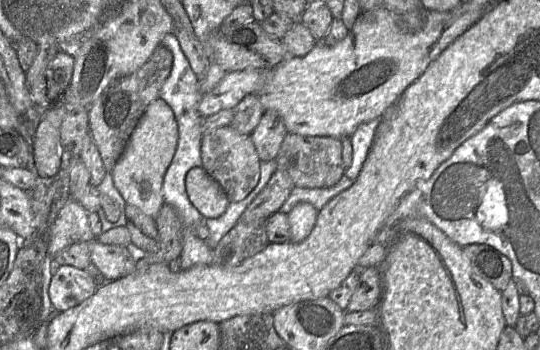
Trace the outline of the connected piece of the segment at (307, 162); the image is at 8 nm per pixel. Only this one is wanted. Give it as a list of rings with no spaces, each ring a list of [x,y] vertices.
[[[287,133],[275,159],[277,168],[285,170],[295,186],[322,188],[335,185],[344,175],[341,139],[330,136],[303,136]]]

